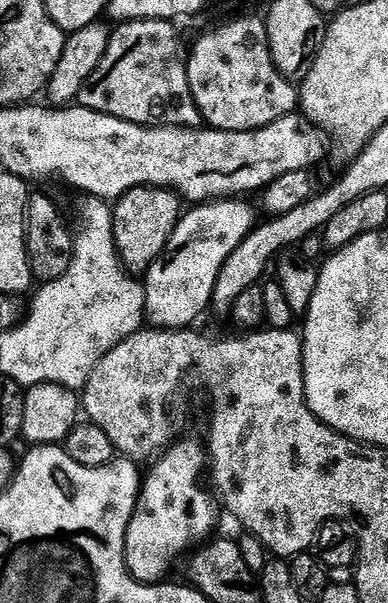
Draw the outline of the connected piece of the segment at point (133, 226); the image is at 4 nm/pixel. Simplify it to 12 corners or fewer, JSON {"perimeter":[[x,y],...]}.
{"perimeter":[[135,187],[113,213],[125,269],[144,273],[182,214],[171,188]]}

